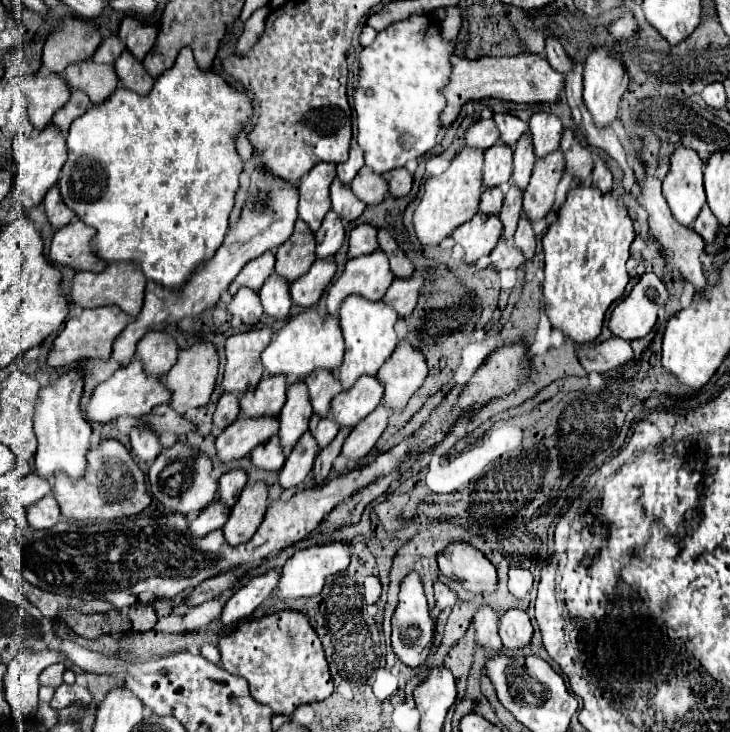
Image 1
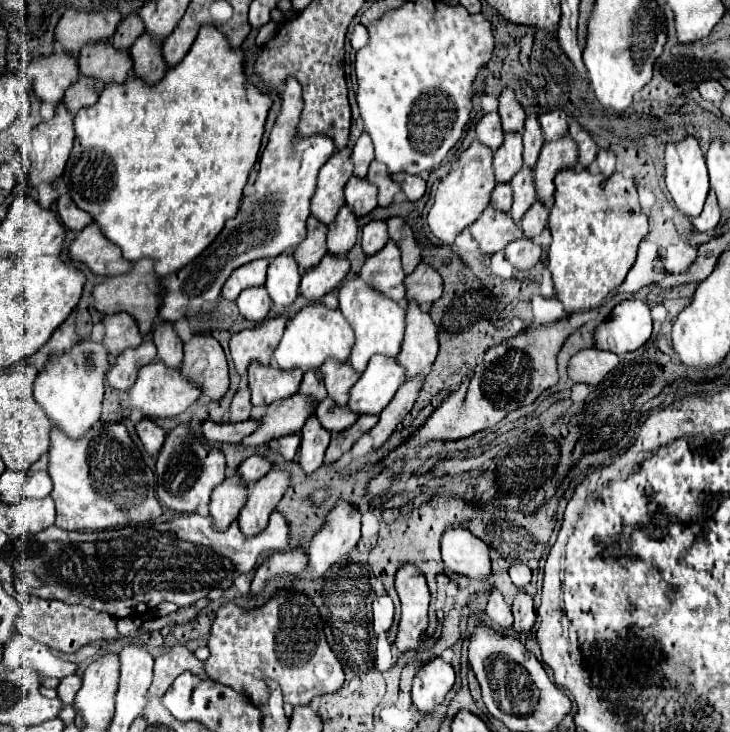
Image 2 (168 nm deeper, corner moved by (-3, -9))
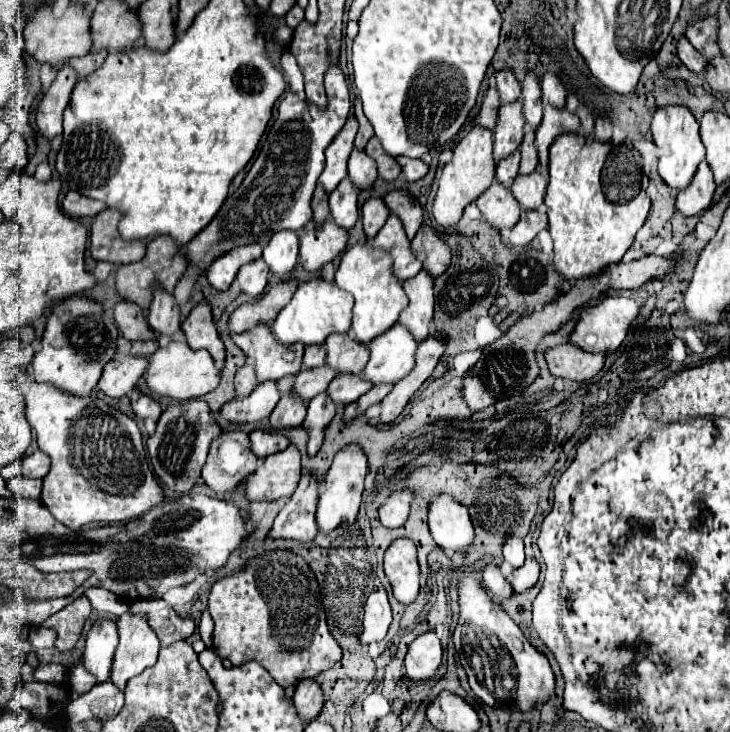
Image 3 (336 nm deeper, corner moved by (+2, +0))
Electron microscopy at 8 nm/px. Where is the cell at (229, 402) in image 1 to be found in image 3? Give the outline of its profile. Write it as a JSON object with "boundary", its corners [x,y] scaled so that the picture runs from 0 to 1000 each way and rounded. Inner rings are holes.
{"boundary":[[[337,495],[326,511],[323,511],[323,519],[321,519],[321,527],[323,527],[323,544],[337,544],[348,527],[351,527],[351,508],[345,505],[345,497]]]}

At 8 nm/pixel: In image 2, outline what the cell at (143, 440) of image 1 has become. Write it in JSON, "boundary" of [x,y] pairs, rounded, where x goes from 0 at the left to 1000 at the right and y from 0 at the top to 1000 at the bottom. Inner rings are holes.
{"boundary":[[[196,570],[196,572],[185,581],[185,586],[188,586],[188,594],[190,594],[190,600],[196,602],[201,619],[207,619],[207,622],[210,622],[210,619],[218,619],[223,602],[226,602],[226,589],[223,589],[218,581],[212,581],[207,572],[201,572],[201,570]]]}

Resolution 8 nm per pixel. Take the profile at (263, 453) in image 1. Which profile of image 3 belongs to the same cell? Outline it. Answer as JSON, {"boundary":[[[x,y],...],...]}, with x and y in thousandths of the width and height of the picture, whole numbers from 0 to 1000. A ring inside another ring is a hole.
{"boundary":[[[389,538],[370,566],[370,579],[375,585],[408,585],[419,571],[419,552]]]}

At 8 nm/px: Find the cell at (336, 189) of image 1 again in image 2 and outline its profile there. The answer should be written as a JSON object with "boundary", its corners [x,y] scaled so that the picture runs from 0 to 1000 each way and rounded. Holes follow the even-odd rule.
{"boundary":[[[484,239],[473,255],[473,275],[489,296],[503,294],[516,283],[516,255],[503,245]]]}

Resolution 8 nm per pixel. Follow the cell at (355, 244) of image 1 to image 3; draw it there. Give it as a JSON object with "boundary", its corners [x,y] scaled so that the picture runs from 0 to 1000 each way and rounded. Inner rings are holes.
{"boundary":[[[507,270],[496,281],[496,306],[499,306],[499,317],[501,317],[504,328],[510,328],[521,317],[521,311],[532,301],[532,295],[534,295],[534,290],[526,281],[526,273],[521,273],[521,270]]]}

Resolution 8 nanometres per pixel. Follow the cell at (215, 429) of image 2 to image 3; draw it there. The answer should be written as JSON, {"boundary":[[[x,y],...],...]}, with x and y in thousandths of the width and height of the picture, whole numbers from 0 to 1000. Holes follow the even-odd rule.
{"boundary":[[[362,522],[362,527],[351,527],[342,541],[307,552],[301,568],[321,579],[356,577],[373,566],[381,546],[384,536],[378,533],[378,522]]]}

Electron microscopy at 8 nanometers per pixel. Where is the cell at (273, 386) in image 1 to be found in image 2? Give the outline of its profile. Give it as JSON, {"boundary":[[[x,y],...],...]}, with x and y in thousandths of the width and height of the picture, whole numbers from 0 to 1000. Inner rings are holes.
{"boundary":[[[344,496],[341,507],[341,531],[344,531],[344,551],[371,553],[374,548],[399,542],[410,534],[412,526],[412,507],[379,507],[379,501],[358,501],[358,496]]]}

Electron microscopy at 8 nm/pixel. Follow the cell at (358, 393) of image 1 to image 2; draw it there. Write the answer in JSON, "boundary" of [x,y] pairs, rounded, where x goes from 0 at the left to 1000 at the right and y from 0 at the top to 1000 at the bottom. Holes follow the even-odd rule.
{"boundary":[[[514,485],[505,490],[505,501],[497,507],[495,518],[484,526],[478,556],[492,567],[519,567],[541,542],[552,520],[555,507],[549,507],[544,488],[527,490],[527,485]]]}

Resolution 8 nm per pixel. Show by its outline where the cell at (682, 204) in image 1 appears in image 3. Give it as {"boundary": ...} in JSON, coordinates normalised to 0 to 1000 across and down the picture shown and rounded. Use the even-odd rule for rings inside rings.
{"boundary":[[[937,145],[901,148],[893,164],[893,186],[896,186],[896,197],[904,202],[901,238],[907,240],[907,246],[923,260],[942,257],[942,251],[948,249],[956,232],[956,224],[964,219],[964,210],[967,210],[956,183],[956,167],[948,158],[948,153]]]}

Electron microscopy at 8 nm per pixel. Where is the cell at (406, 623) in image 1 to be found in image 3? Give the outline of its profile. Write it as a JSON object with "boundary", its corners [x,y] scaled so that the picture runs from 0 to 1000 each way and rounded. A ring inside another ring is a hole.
{"boundary":[[[556,735],[537,740],[526,757],[526,781],[537,798],[540,817],[551,825],[564,825],[575,803],[575,776],[567,740],[559,740]]]}

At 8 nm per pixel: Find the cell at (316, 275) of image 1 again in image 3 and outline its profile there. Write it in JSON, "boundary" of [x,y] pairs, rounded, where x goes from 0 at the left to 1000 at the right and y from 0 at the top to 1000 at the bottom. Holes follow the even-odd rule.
{"boundary":[[[455,301],[444,303],[438,314],[422,314],[411,325],[411,361],[419,372],[436,374],[447,358],[463,352],[474,339],[477,317],[466,314]]]}

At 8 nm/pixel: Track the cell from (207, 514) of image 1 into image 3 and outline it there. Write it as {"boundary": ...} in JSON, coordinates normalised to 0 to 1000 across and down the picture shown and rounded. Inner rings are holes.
{"boundary":[[[321,585],[290,604],[277,653],[288,669],[304,678],[334,658],[351,634],[353,626],[340,615],[340,593]]]}

